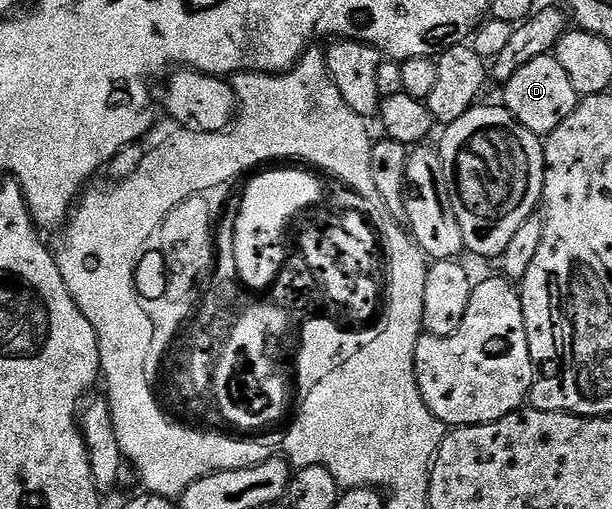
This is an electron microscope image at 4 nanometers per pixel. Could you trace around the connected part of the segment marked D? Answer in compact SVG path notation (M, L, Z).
M554 54L533 57L529 65L521 65L502 91L502 106L522 127L540 137L551 135L553 129L557 129L557 125L561 125L561 121L573 113L581 98L573 89L573 81L569 81L569 73L565 73L561 61L557 61Z

